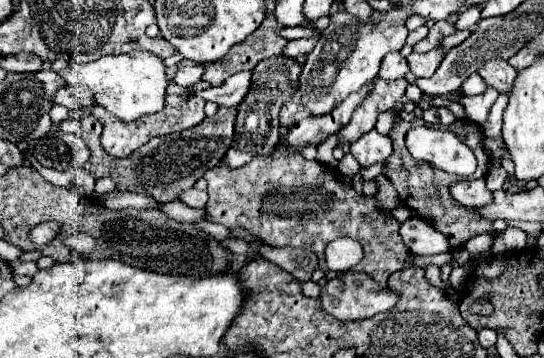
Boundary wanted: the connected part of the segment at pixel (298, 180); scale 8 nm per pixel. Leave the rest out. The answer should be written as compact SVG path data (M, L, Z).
M282 153L274 157L254 159L242 169L228 169L218 165L214 169L208 169L204 173L204 179L208 181L210 197L204 207L206 219L226 227L240 225L254 237L260 237L270 247L304 247L314 251L318 257L324 257L324 249L330 241L338 237L352 237L364 247L364 259L356 265L356 269L368 271L368 275L372 275L378 281L382 281L382 271L384 275L388 275L412 265L412 253L406 249L400 237L400 221L396 221L388 211L380 211L376 205L376 197L366 197L362 193L356 193L352 187L346 187L342 183L342 175L336 169L330 169L328 165L308 161L302 155Z

